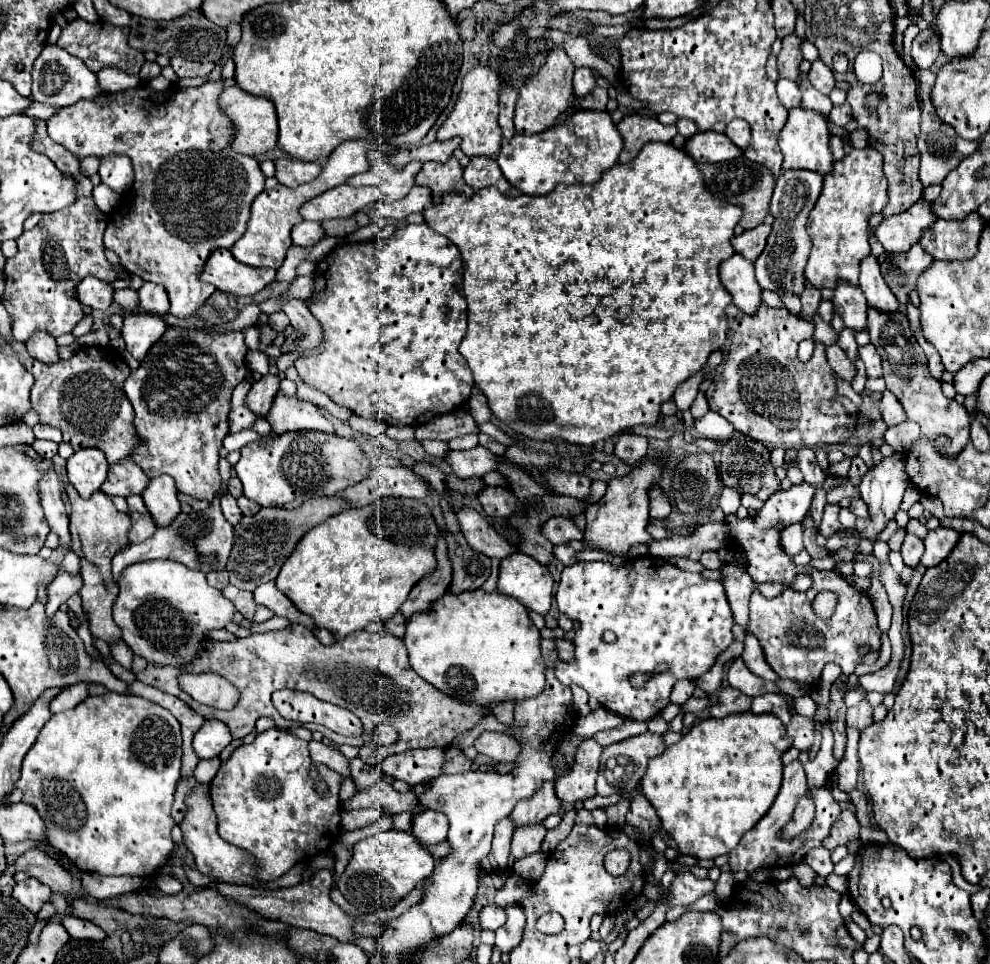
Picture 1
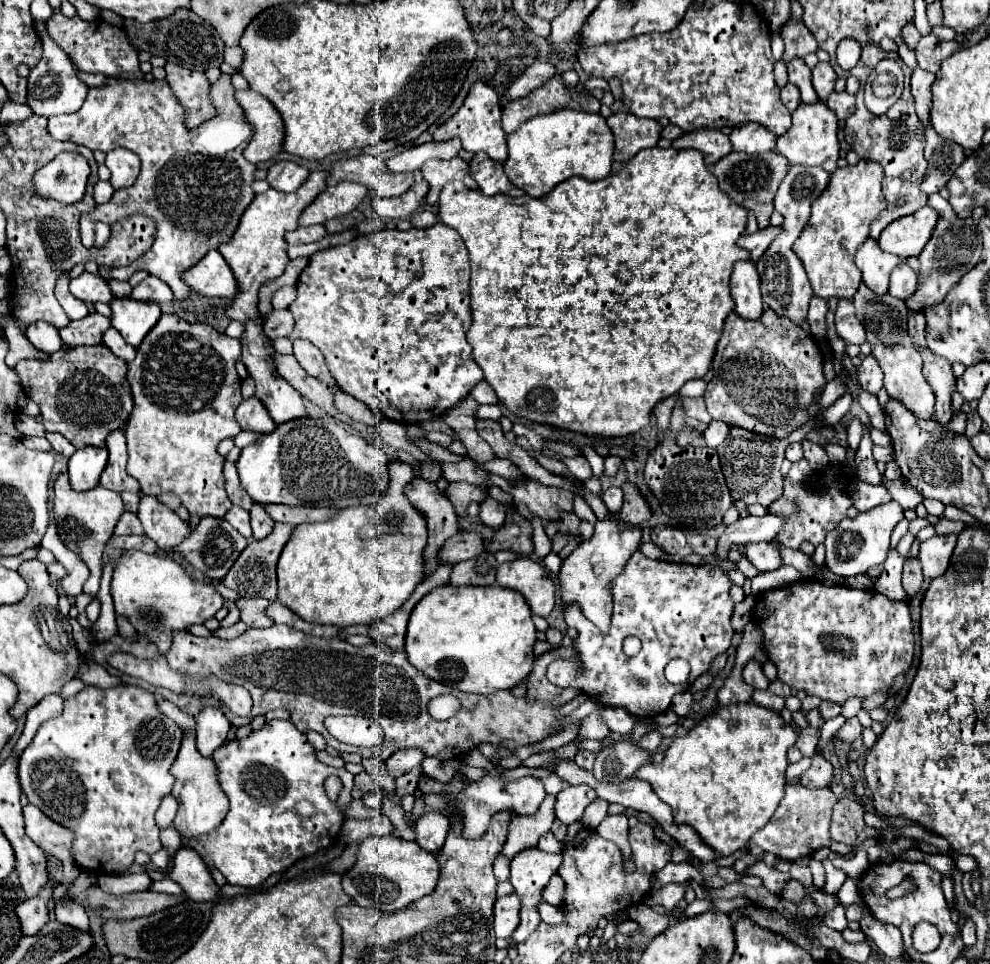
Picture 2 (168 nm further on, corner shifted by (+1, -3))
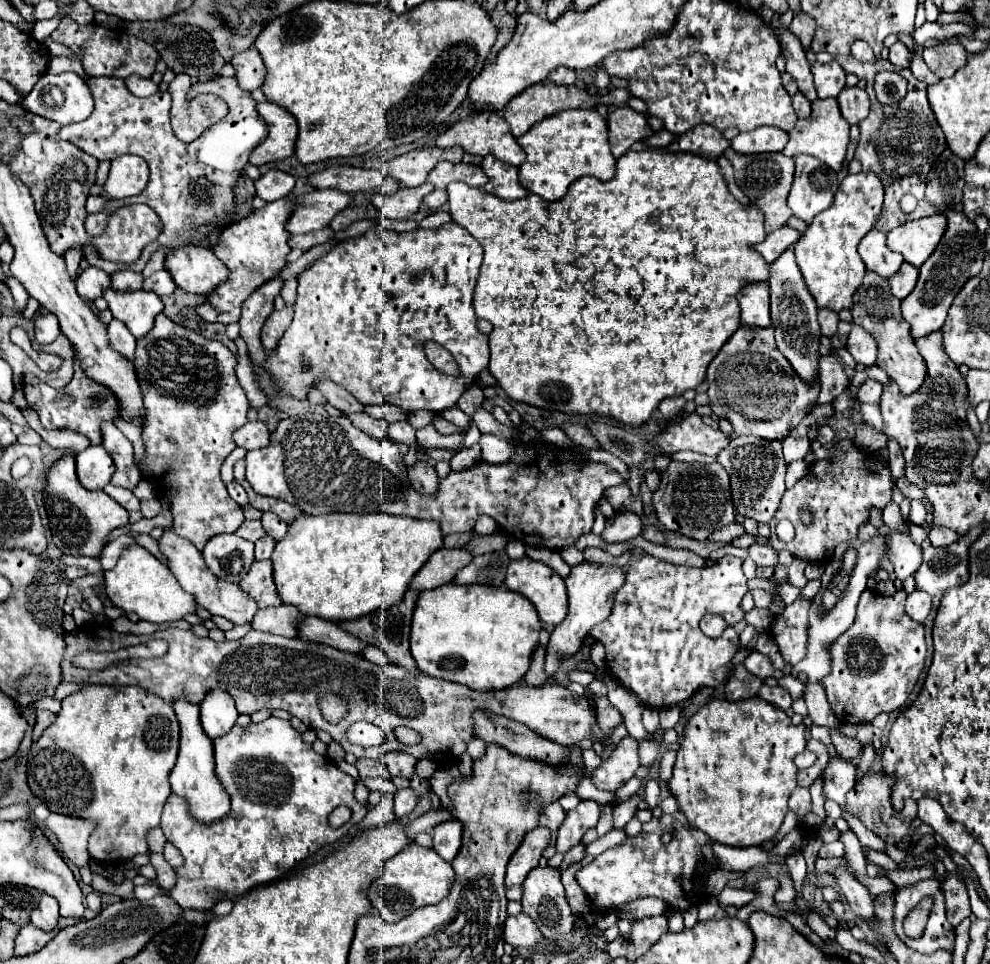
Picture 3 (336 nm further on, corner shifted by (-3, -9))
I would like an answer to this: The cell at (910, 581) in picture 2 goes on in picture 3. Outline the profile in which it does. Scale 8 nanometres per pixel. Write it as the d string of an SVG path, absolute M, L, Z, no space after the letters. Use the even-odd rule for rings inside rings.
M913 591L907 595L907 605L905 611L911 619L915 619L917 623L923 623L925 617L929 615L931 609L931 595L923 593L923 591Z

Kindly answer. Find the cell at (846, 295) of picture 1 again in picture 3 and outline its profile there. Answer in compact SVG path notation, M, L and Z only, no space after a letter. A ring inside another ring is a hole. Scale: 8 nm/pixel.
M853 323L849 337L847 337L847 349L857 363L875 365L875 359L877 359L875 339L865 329L859 329L855 323Z

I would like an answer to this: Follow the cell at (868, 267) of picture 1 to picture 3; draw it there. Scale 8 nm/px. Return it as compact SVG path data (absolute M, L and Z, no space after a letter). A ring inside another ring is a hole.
M871 229L863 237L863 241L859 243L859 255L865 267L873 273L879 273L879 277L883 279L889 279L895 271L899 271L903 263L903 257L885 245L885 235L877 229Z

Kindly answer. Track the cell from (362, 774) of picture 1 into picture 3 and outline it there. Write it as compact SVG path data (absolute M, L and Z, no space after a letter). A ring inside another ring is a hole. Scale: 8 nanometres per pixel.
M357 759L355 767L359 769L359 775L365 777L385 777L391 779L391 775L387 773L387 767L383 765L383 761L375 761L375 759Z

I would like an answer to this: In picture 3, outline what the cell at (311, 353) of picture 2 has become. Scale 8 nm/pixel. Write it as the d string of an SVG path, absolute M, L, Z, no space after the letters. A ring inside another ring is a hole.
M319 379L317 389L323 393L327 403L331 403L333 407L337 407L343 413L359 413L365 409L349 391L345 391L341 385L335 385L335 381Z

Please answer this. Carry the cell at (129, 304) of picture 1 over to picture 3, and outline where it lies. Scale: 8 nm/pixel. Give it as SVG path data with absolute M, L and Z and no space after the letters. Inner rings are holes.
M119 271L111 279L113 279L111 287L115 291L139 291L141 283L143 283L143 275L135 273L135 271Z

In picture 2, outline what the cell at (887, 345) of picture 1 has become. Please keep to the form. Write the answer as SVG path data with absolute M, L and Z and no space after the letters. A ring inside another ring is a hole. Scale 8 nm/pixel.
M865 283L859 285L859 289L851 301L855 305L855 313L857 313L859 321L863 323L863 327L867 331L867 341L871 345L871 353L877 359L877 363L885 375L885 389L887 389L889 397L905 403L907 409L911 409L921 419L931 419L935 395L933 395L931 385L927 383L927 379L921 373L921 363L923 363L921 353L915 349L915 345L911 343L911 339L907 335L909 311L905 307L905 301L897 299L889 293L877 295L869 287L865 287Z

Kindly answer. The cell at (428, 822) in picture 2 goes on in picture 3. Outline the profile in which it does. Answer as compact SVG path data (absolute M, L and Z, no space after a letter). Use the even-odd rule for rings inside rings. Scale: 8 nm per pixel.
M449 819L445 823L439 823L433 829L433 849L445 859L453 861L459 847L461 847L461 823L457 819Z

